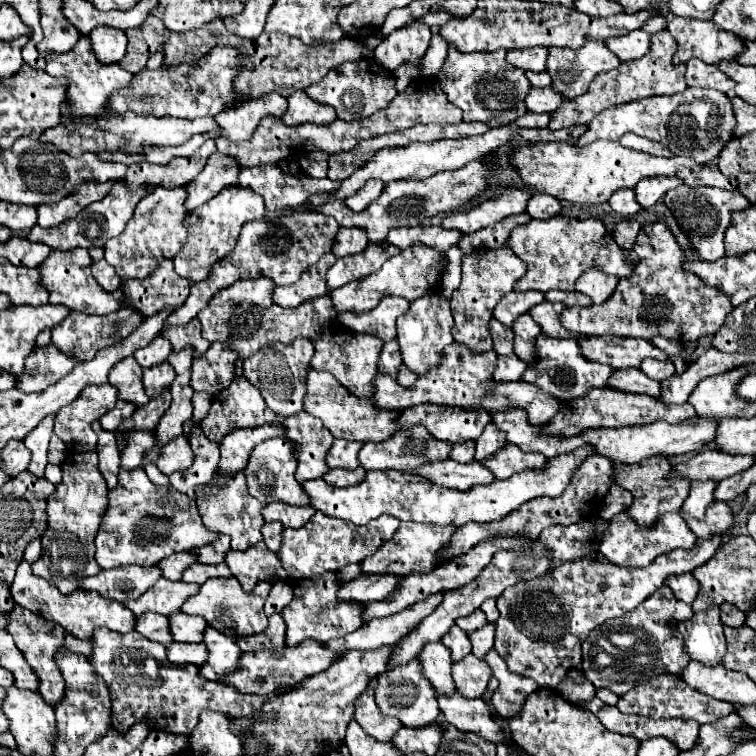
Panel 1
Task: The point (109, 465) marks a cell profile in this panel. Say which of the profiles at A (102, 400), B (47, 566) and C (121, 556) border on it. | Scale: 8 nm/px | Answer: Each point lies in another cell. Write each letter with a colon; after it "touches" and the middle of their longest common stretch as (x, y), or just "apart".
A: touches (95, 433)
B: touches (100, 470)
C: touches (117, 481)

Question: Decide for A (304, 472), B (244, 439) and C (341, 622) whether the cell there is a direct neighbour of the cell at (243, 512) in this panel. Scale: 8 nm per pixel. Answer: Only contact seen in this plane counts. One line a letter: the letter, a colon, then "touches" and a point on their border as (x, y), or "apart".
A: apart
B: touches (216, 492)
C: apart

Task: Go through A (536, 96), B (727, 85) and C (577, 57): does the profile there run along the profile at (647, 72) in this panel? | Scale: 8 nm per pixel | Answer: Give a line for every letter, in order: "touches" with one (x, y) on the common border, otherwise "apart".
A: touches (558, 106)
B: touches (684, 75)
C: touches (591, 81)

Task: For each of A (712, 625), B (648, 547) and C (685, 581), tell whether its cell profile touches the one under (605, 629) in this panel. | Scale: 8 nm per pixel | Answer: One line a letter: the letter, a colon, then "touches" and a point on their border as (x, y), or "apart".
A: touches (681, 635)
B: apart
C: touches (676, 597)

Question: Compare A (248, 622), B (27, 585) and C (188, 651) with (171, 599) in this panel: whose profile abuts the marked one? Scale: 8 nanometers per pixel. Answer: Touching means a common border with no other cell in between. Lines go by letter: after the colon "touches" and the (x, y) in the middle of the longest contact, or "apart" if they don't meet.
A: touches (189, 597)
B: touches (131, 610)
C: apart

